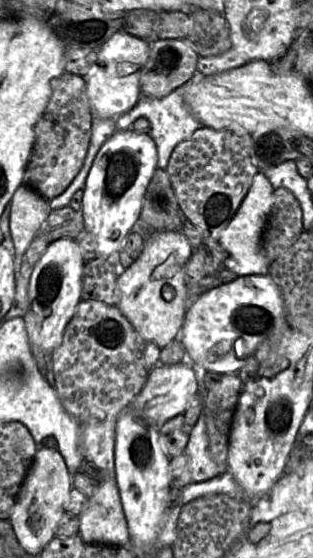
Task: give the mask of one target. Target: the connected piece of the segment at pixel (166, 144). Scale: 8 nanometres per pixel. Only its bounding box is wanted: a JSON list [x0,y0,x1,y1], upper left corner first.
[115,84,204,169]

